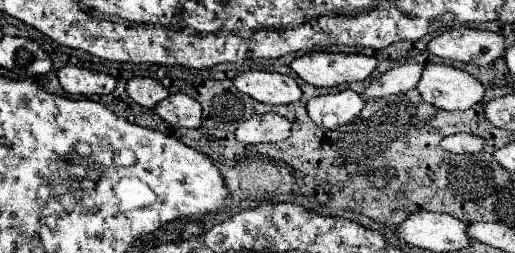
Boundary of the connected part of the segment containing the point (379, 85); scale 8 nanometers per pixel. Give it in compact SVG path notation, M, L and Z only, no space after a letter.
M412 62L400 64L400 66L392 68L392 70L388 70L386 74L382 74L380 78L374 78L366 86L364 96L366 98L382 98L382 96L406 92L410 88L416 88L420 74L422 74L420 64L412 64Z

